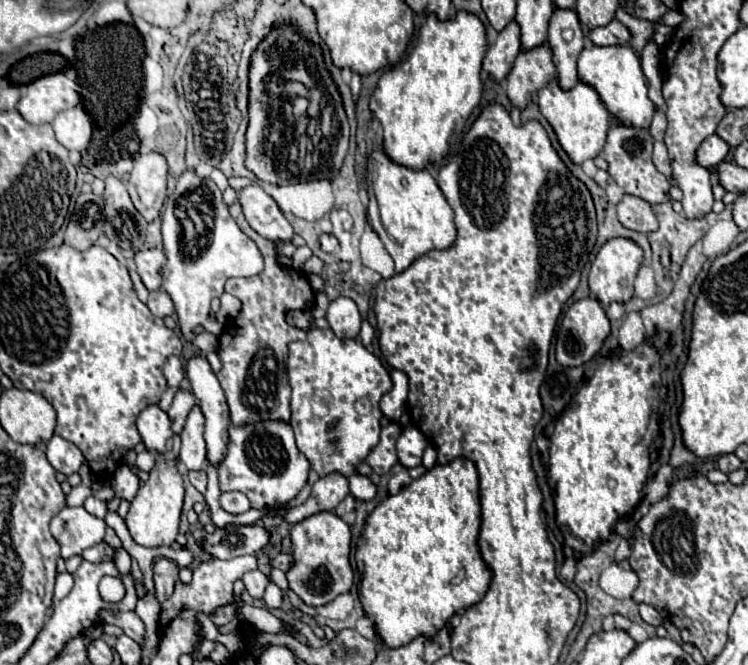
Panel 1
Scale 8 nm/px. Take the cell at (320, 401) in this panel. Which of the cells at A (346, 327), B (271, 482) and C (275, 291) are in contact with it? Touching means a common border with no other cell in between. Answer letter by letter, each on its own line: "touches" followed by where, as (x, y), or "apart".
A: touches (341, 337)
B: touches (303, 454)
C: touches (287, 374)

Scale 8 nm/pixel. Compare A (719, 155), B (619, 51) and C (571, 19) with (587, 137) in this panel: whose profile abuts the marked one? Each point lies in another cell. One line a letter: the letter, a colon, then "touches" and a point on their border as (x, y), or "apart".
A: apart
B: touches (597, 93)
C: touches (562, 87)

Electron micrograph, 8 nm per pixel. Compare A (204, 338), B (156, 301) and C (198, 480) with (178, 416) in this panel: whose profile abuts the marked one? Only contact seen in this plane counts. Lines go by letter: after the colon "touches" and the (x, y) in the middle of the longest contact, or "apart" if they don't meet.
A: apart
B: apart
C: apart

